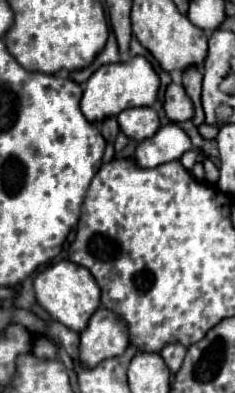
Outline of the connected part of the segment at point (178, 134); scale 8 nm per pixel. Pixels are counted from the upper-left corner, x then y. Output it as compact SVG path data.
M170 123L166 127L160 127L154 137L138 143L134 151L134 161L138 167L158 167L162 163L180 159L182 153L190 149L192 143L188 135L176 123Z

